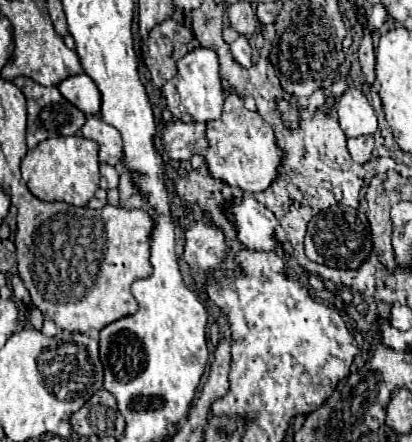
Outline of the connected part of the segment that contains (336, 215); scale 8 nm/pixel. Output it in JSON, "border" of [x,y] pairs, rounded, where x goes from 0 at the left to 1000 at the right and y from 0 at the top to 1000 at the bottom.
{"border":[[[830,462],[777,475],[772,484],[762,484],[762,493],[748,507],[738,557],[743,557],[743,579],[757,593],[796,597],[806,606],[869,606],[888,588],[903,561],[898,507],[888,498],[888,484]]]}

